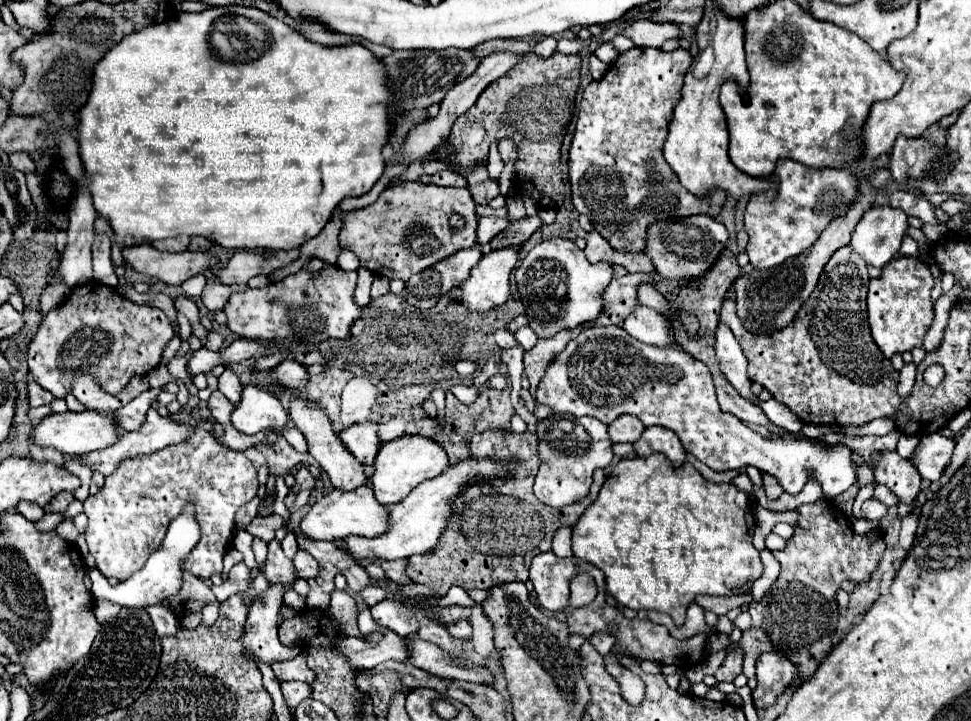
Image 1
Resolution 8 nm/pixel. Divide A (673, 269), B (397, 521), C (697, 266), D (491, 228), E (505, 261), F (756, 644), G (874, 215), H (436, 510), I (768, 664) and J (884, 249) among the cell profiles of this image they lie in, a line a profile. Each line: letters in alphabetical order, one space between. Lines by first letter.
A C
B H
D
E
F
G J
I

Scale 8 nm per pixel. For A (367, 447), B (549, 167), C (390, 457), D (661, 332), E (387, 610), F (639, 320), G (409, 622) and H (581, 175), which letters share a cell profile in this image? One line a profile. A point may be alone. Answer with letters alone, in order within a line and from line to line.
A
B
C
D F
E G
H

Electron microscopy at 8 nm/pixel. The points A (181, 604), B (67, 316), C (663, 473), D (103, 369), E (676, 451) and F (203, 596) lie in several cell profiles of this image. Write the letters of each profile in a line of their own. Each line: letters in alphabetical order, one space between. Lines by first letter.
A F
B D
C
E

